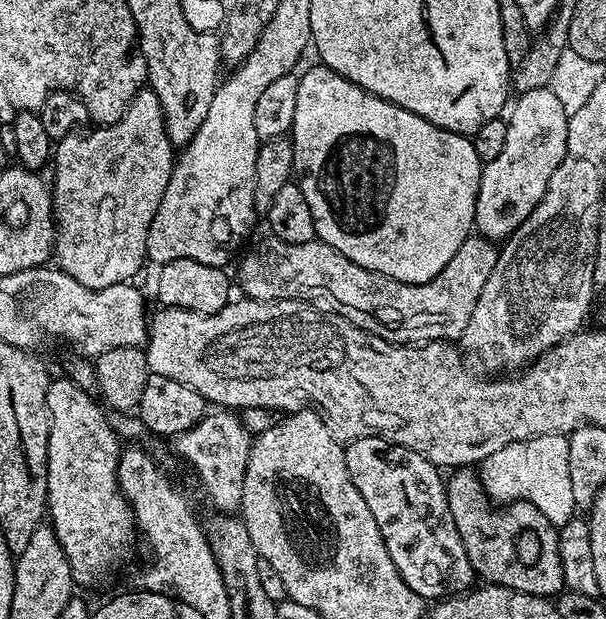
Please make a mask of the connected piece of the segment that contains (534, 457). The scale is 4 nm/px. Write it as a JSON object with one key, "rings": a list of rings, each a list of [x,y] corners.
{"rings":[[[564,433],[539,435],[526,441],[511,443],[511,447],[503,447],[481,462],[481,486],[484,487],[490,502],[530,501],[539,507],[539,511],[543,511],[543,515],[547,515],[547,519],[551,519],[553,525],[566,525],[574,520],[577,509],[575,495],[571,495],[571,467],[567,467],[568,450],[569,438]]]}

